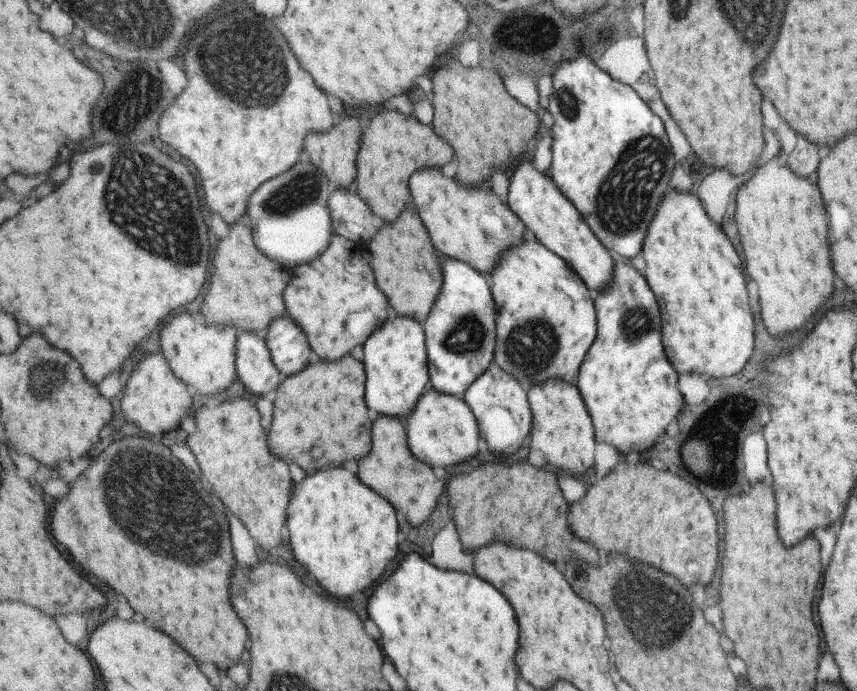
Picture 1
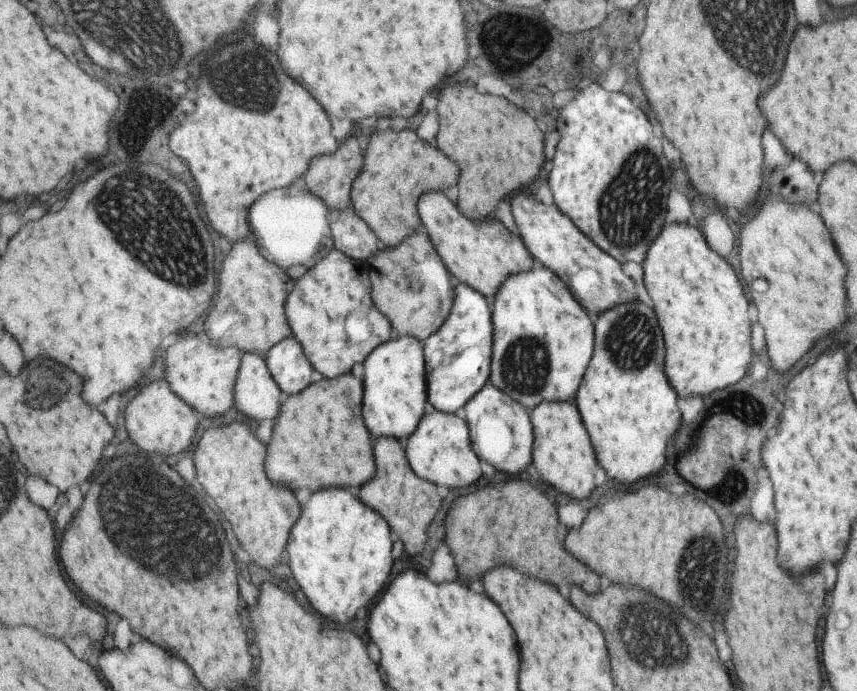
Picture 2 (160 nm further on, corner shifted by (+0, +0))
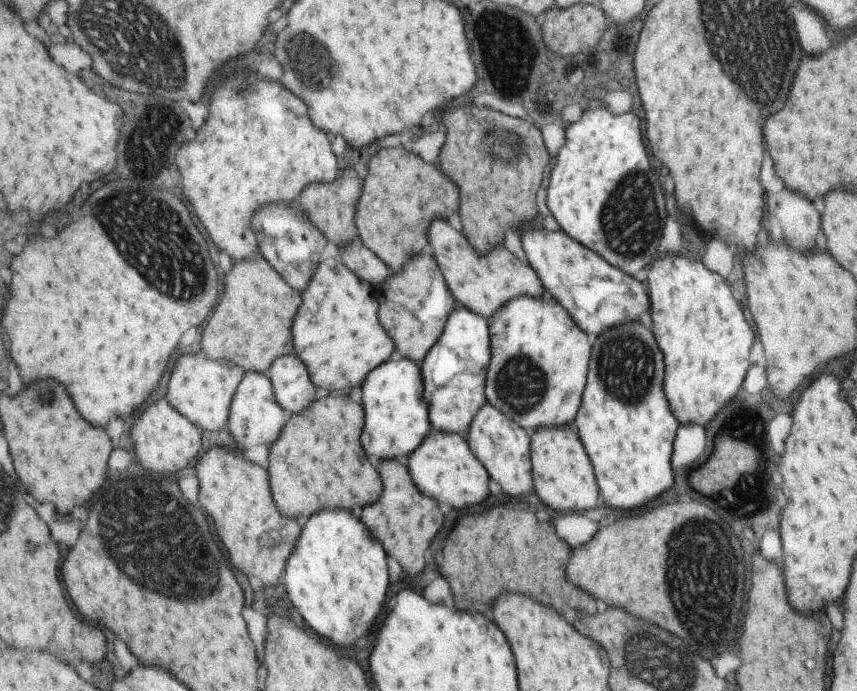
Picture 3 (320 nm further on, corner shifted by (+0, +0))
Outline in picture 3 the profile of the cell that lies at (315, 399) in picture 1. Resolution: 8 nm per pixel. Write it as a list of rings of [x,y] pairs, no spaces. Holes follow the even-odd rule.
[[[329,396],[315,402],[305,416],[288,419],[280,438],[269,450],[267,468],[272,493],[283,516],[309,518],[335,508],[353,510],[375,504],[383,496],[382,478],[361,446],[365,423],[363,406],[347,396]]]

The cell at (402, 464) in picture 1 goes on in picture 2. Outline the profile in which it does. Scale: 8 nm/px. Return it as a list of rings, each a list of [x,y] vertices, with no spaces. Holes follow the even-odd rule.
[[[385,438],[377,442],[377,480],[373,480],[373,484],[365,484],[359,496],[365,500],[365,504],[381,512],[385,520],[389,520],[389,526],[401,538],[411,556],[417,556],[425,550],[429,538],[427,528],[441,510],[443,500],[435,483],[417,476],[409,463],[405,443],[397,438]]]

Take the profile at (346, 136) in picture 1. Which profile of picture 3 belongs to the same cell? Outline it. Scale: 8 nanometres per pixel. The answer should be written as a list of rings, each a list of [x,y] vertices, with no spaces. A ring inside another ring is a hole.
[[[348,168],[341,170],[339,178],[334,183],[313,183],[305,187],[297,200],[316,227],[328,238],[328,242],[337,248],[347,247],[358,237],[356,210],[360,201],[359,196],[363,192],[363,180],[357,180],[357,172]]]

